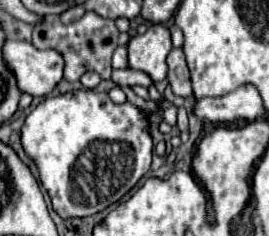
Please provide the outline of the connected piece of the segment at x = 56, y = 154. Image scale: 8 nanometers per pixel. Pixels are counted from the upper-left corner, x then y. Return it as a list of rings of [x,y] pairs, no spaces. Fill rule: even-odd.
[[[94,89],[70,91],[66,95],[44,99],[24,121],[22,147],[34,159],[38,177],[52,199],[54,211],[68,217],[90,217],[118,203],[150,169],[154,141],[150,135],[148,113],[130,101],[118,105],[106,93]]]

